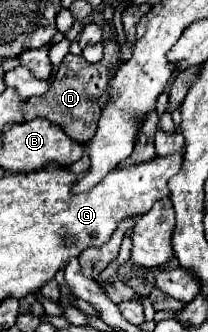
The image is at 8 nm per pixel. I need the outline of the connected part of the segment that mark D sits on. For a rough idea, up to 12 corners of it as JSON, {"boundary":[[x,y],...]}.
{"boundary":[[121,49],[103,59],[65,55],[49,91],[23,105],[25,121],[45,117],[85,143],[95,133],[99,95]]}

